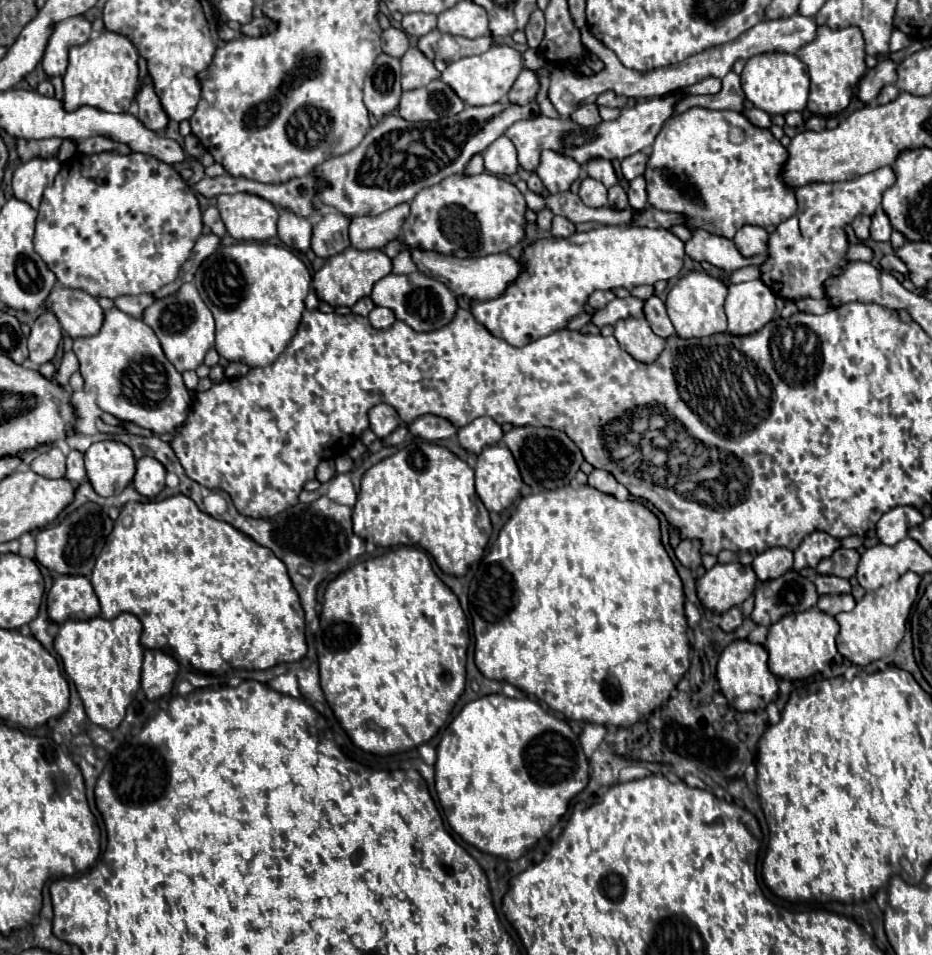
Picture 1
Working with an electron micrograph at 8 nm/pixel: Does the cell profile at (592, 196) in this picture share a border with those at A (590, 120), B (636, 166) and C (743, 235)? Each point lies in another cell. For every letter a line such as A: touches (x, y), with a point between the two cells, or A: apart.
A: apart
B: apart
C: apart

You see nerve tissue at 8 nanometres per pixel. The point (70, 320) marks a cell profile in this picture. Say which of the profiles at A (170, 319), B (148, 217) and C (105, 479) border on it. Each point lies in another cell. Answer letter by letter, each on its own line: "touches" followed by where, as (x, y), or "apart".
A: apart
B: touches (79, 289)
C: apart

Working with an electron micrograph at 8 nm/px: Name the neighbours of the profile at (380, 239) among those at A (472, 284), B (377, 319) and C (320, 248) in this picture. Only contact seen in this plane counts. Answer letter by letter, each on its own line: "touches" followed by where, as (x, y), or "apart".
A: touches (390, 240)
B: apart
C: touches (348, 233)

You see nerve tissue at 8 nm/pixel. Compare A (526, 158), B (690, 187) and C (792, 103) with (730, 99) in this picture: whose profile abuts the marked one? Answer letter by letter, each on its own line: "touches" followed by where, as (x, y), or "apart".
A: touches (674, 103)
B: touches (707, 108)
C: touches (741, 88)

